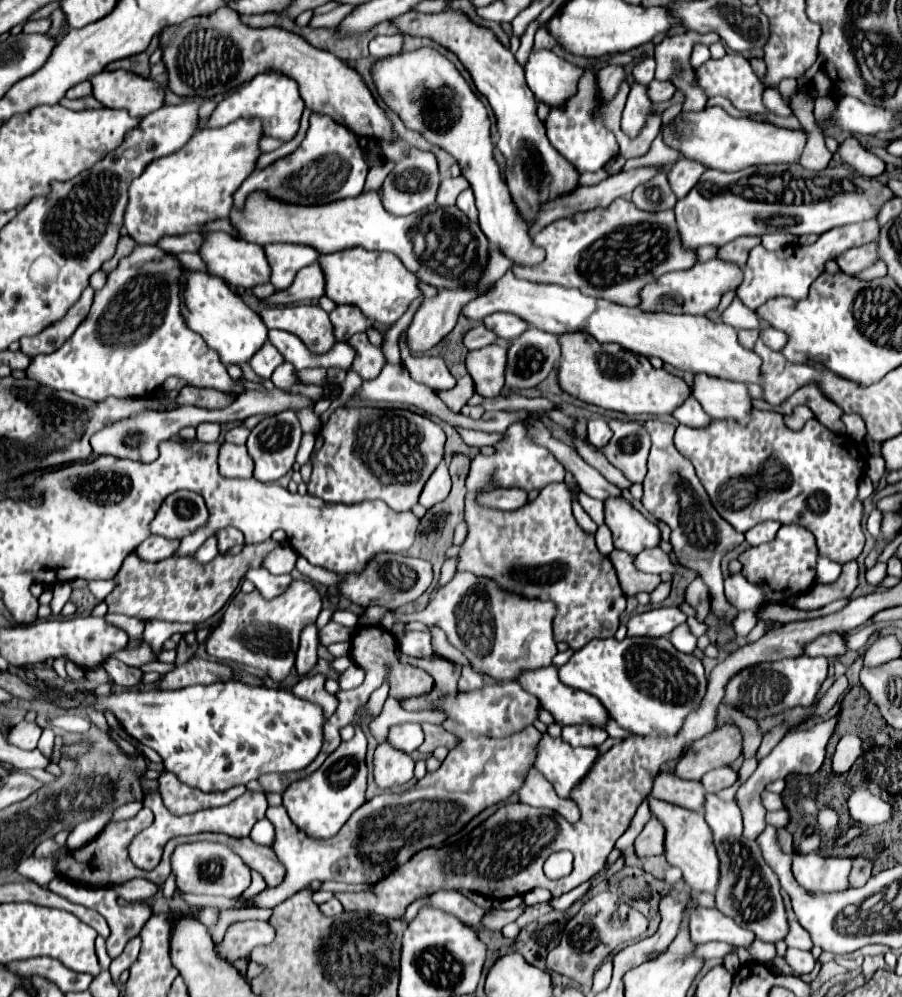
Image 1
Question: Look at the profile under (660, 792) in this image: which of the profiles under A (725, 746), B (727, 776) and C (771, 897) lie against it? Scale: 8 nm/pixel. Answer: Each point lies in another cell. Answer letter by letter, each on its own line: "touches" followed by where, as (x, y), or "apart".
A: touches (683, 778)
B: touches (703, 786)
C: touches (704, 802)

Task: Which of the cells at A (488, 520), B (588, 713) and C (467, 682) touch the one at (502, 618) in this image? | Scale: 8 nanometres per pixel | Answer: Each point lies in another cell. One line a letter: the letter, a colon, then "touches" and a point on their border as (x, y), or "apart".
A: touches (517, 595)
B: touches (533, 669)
C: touches (475, 670)

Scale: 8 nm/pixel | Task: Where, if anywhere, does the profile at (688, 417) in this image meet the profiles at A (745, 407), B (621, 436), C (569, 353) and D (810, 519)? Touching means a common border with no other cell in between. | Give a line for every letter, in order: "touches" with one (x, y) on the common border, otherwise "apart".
A: touches (701, 406)
B: apart
C: touches (680, 405)
D: touches (696, 427)

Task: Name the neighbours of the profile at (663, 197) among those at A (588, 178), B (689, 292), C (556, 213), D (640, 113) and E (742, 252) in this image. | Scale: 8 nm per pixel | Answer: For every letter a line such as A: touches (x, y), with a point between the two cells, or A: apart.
A: apart
B: apart
C: touches (647, 182)
D: apart
E: apart

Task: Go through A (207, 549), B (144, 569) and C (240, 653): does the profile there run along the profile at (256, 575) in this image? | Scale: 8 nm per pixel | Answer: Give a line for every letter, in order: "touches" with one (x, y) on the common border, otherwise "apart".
A: apart
B: touches (248, 567)
C: touches (276, 595)

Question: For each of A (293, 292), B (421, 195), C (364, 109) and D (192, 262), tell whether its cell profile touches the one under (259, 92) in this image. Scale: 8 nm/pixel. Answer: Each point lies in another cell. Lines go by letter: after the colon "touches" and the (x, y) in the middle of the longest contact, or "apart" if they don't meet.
A: apart
B: apart
C: touches (274, 72)
D: apart

